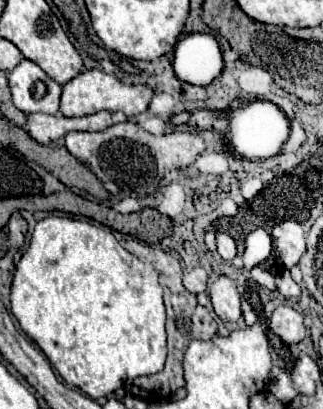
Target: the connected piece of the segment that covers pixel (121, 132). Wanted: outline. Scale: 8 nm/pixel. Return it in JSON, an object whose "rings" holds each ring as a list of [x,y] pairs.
{"rings":[[[132,121],[112,125],[96,133],[72,131],[64,137],[64,145],[100,181],[114,181],[126,195],[134,199],[152,195],[166,173],[178,167],[192,165],[198,159],[198,155],[202,155],[206,149],[204,139],[198,133],[170,133],[156,137]]]}

